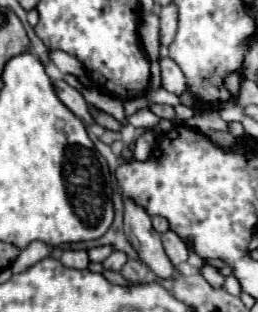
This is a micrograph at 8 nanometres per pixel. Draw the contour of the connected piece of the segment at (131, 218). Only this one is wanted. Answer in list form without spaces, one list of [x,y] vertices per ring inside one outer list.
[[[125,199],[125,237],[135,247],[139,259],[159,279],[175,277],[175,265],[163,251],[161,235],[151,227],[151,217],[143,207]]]

